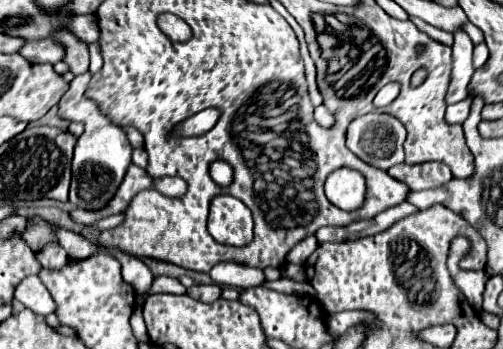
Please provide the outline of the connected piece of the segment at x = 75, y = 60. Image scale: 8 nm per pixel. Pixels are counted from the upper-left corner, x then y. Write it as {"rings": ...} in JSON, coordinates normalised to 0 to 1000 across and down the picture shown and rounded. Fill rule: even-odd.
{"rings":[[[131,80],[115,86],[107,97],[107,109],[131,132],[131,160],[127,178],[139,189],[143,212],[167,212],[175,206],[175,126],[159,120],[155,109],[147,109]]]}

